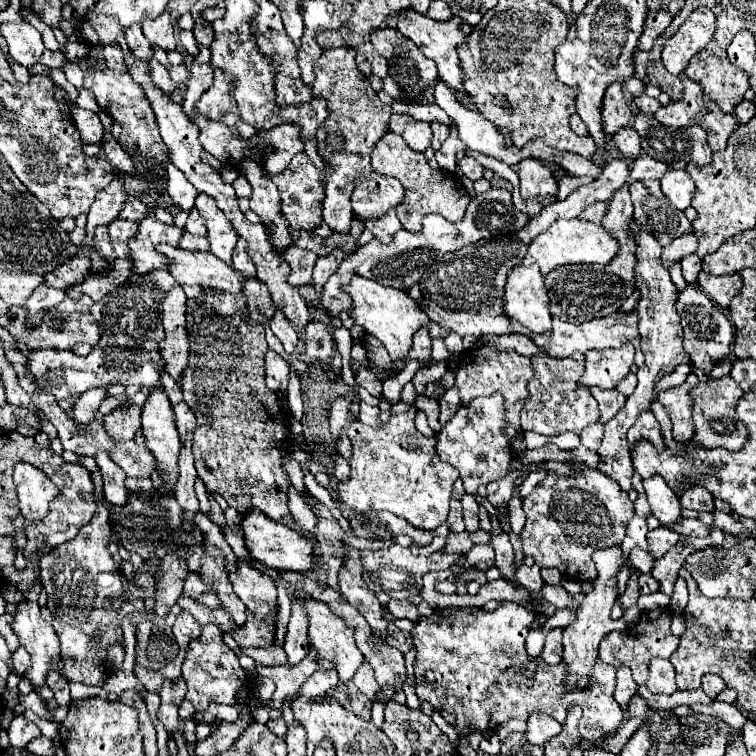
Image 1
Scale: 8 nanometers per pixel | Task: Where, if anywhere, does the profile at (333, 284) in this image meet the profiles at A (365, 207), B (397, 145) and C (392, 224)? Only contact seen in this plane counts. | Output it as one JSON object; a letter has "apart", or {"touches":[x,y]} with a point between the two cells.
{"A":"apart","B":{"touches":[439,215]},"C":{"touches":[388,241]}}

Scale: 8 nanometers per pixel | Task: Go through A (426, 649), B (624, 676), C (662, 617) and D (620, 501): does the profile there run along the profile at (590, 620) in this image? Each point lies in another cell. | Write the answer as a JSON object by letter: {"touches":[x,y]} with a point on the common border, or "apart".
{"A":{"touches":[567,674]},"B":"apart","C":{"touches":[601,640]},"D":{"touches":[597,550]}}

